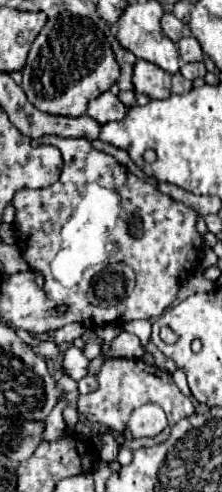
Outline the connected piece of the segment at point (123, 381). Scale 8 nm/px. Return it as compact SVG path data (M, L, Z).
M109 358L103 364L101 372L97 374L97 380L99 380L99 390L95 390L91 394L85 394L85 396L79 396L77 408L87 420L99 422L99 424L107 426L109 430L113 430L115 434L123 434L125 428L127 428L131 412L135 408L147 404L147 402L159 404L169 414L177 412L177 418L171 420L171 424L177 424L181 418L187 418L187 416L195 414L195 408L193 408L191 400L185 394L181 394L181 390L173 382L171 374L167 374L165 370L159 370L157 366L149 366L143 360L137 360L137 358Z

